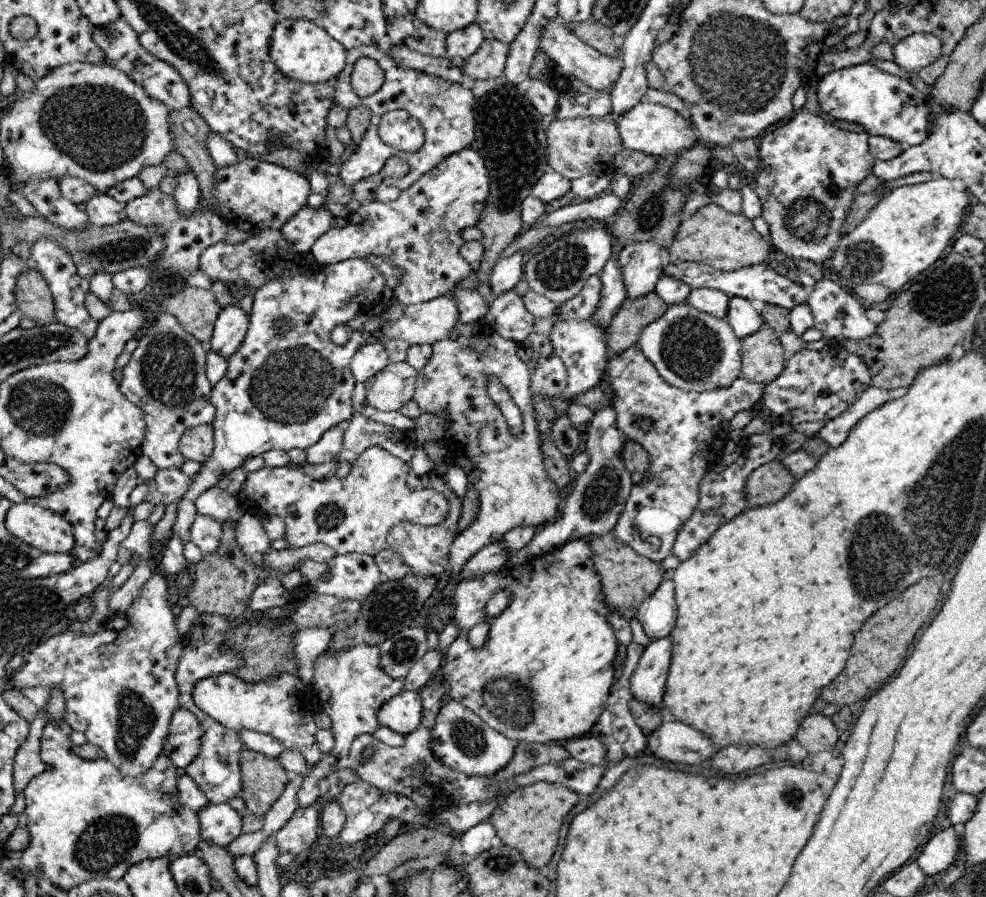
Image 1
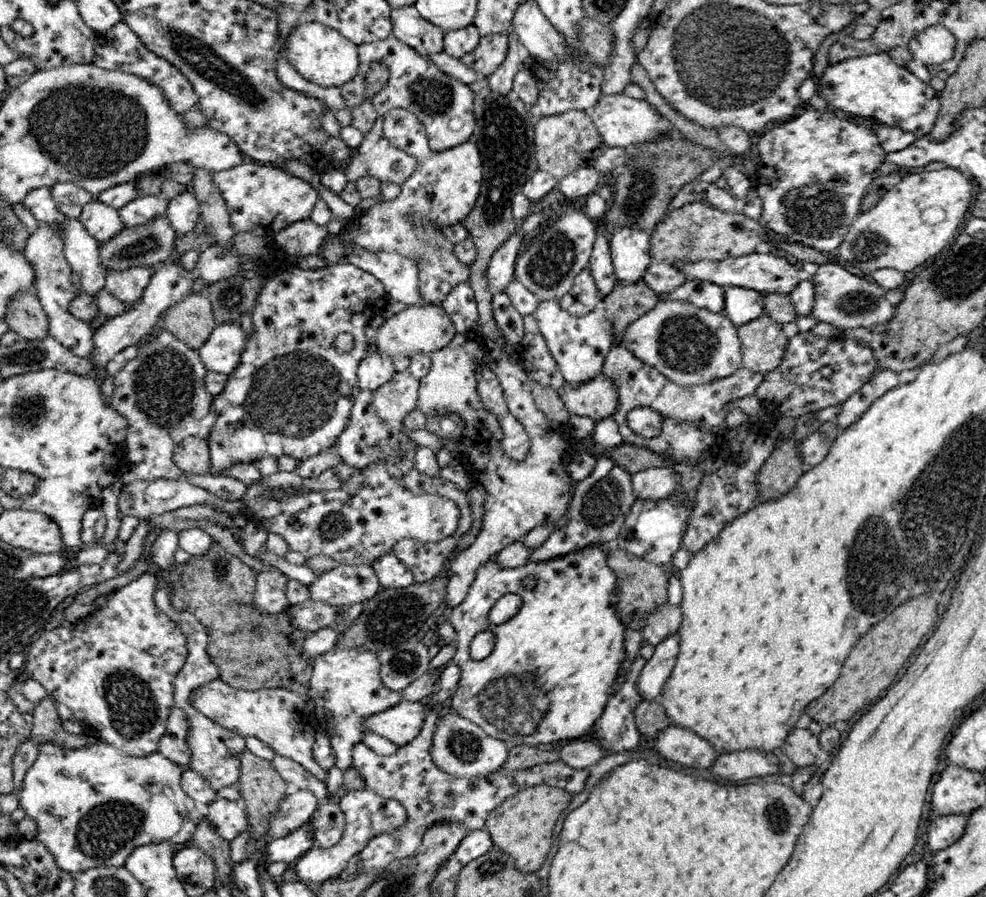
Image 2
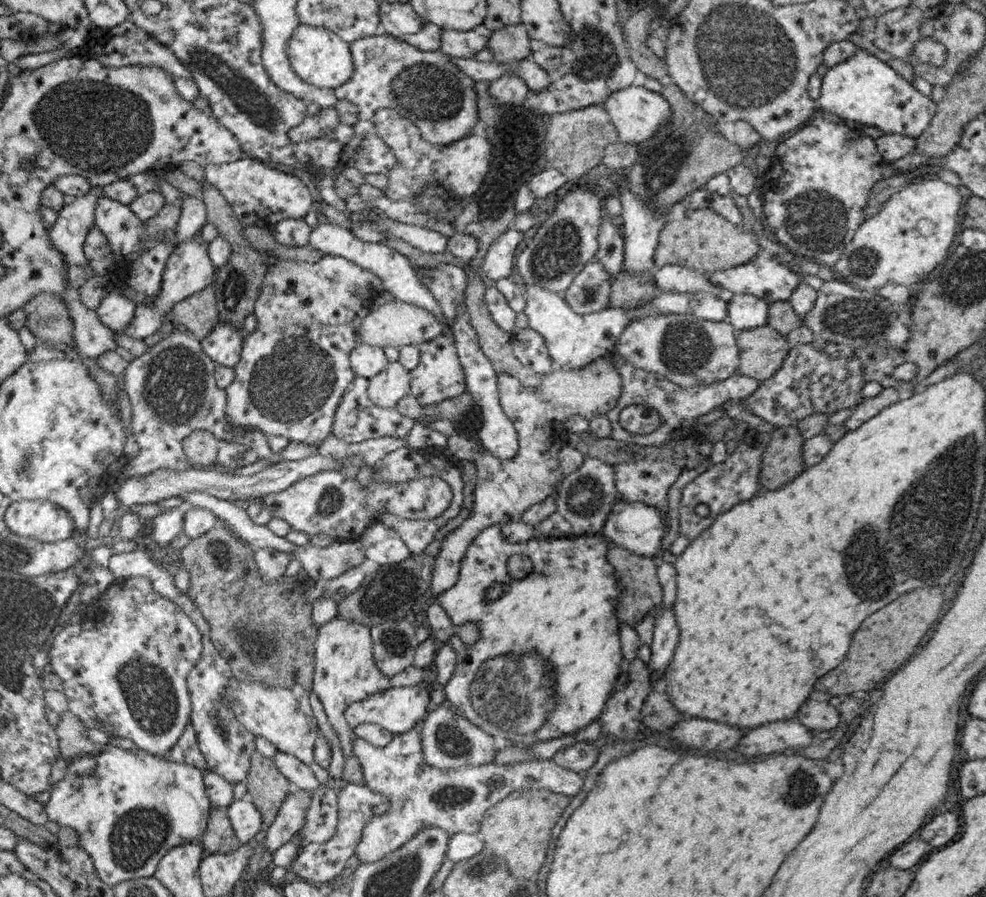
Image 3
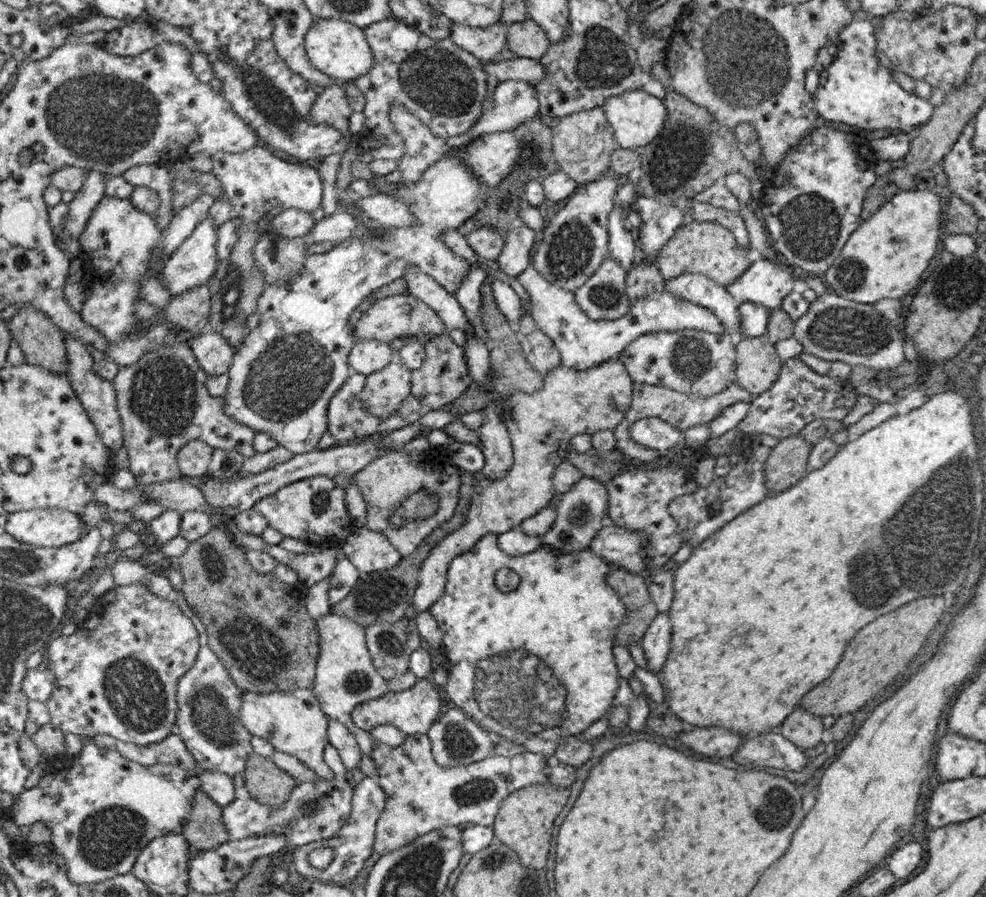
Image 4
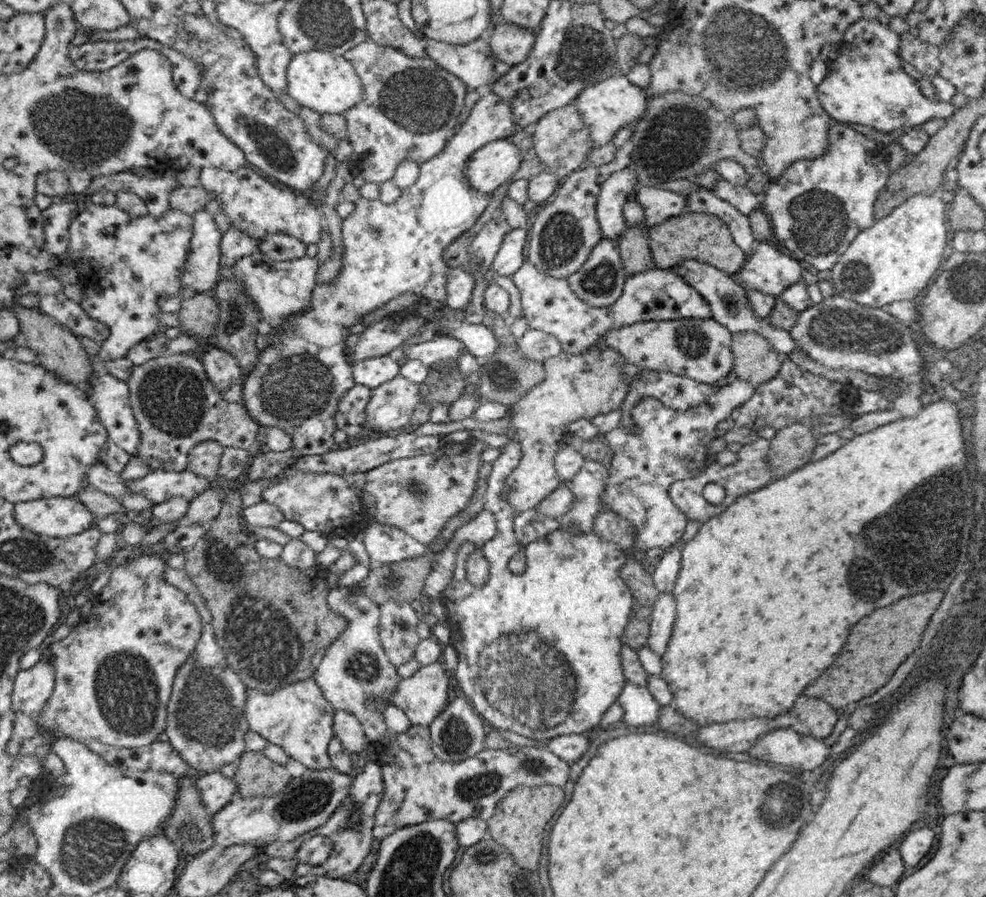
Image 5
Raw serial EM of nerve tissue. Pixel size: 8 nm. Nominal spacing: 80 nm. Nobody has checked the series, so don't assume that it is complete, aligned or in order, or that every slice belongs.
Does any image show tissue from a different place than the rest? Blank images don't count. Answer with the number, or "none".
none

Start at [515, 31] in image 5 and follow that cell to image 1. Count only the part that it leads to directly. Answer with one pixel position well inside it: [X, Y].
[491, 61]

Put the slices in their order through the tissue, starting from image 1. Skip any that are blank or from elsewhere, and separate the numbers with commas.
1, 2, 3, 4, 5

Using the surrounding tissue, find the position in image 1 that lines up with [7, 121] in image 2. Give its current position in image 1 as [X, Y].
[12, 116]

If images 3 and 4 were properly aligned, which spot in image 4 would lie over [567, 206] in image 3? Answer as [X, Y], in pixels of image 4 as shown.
[579, 211]

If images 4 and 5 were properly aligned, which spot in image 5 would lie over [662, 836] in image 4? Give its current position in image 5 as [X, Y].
[662, 839]

